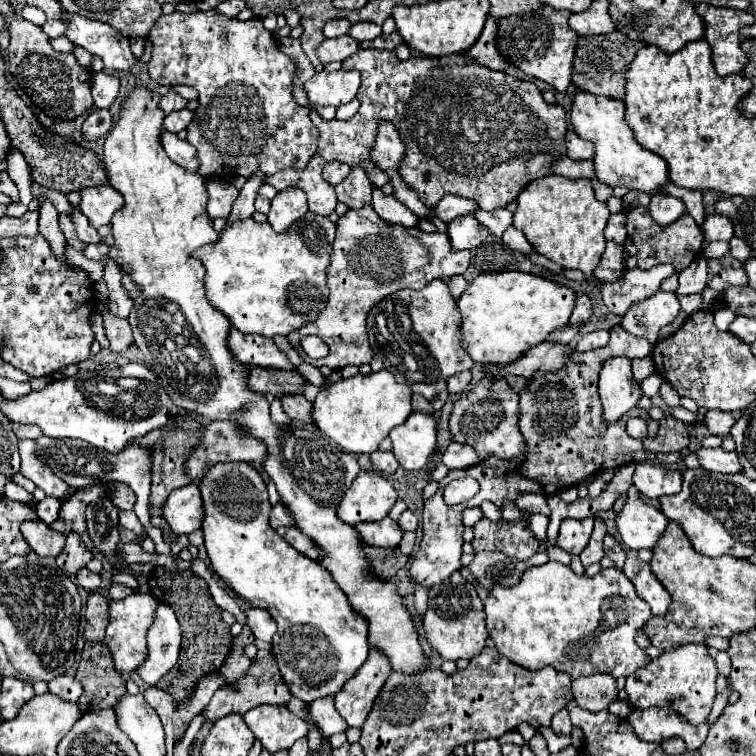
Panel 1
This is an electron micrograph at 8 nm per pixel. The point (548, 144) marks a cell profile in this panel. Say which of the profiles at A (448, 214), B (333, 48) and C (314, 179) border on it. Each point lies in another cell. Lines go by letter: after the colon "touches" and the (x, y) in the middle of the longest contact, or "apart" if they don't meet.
A: touches (458, 196)
B: touches (350, 55)
C: touches (321, 157)

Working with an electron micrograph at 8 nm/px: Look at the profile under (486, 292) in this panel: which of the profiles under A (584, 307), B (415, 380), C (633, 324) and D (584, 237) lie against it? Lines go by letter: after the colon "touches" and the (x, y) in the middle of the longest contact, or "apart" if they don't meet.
A: touches (572, 309)
B: touches (459, 333)
C: apart
D: apart

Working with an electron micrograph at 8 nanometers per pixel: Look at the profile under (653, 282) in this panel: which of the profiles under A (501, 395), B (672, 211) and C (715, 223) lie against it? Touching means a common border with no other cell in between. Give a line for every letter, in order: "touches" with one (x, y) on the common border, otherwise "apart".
A: apart
B: apart
C: apart

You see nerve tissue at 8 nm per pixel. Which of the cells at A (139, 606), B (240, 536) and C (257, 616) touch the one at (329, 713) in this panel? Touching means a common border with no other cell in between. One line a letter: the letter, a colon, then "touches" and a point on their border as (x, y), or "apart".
A: apart
B: touches (320, 698)
C: apart

